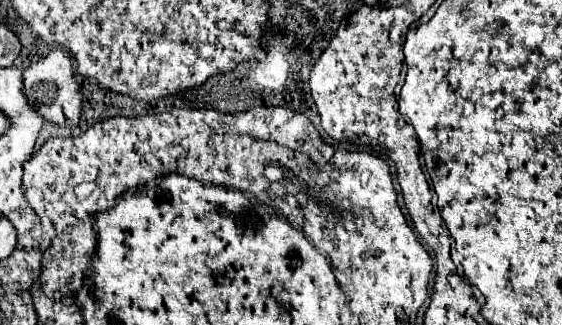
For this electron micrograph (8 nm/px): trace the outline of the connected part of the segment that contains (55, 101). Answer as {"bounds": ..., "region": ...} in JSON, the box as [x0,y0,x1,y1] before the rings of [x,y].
{"bounds":[23,50,81,128],"region":[[[51,50],[43,60],[31,64],[27,70],[23,70],[23,92],[27,100],[31,100],[31,106],[51,124],[73,128],[79,124],[79,112],[81,112],[81,90],[79,84],[73,78],[71,70],[71,58],[63,50]]]}

